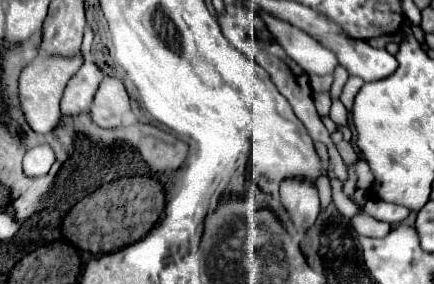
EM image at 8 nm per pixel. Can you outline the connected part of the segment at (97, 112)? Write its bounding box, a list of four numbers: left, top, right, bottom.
[89,77,129,129]

